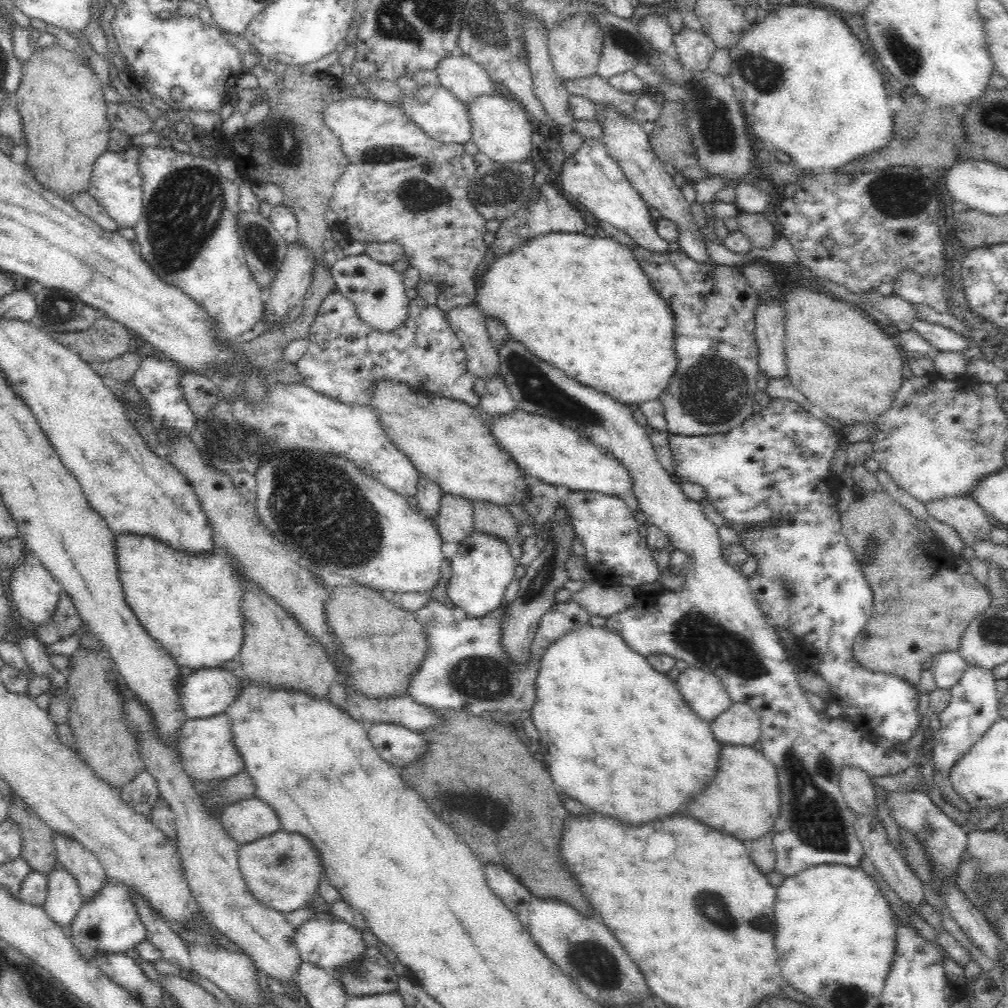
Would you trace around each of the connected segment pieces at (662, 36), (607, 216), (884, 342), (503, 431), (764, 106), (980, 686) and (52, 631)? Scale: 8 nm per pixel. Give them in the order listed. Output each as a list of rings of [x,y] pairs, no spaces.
[[[650,14],[642,18],[637,25],[642,38],[652,49],[658,53],[672,51],[673,35],[667,16]]]
[[[584,138],[583,144],[572,158],[564,161],[561,180],[565,194],[572,196],[576,202],[580,202],[600,222],[608,222],[614,228],[624,230],[636,241],[636,244],[646,250],[662,254],[670,252],[668,250],[670,242],[660,238],[656,232],[654,218],[648,213],[649,206],[629,183],[624,171],[618,166],[616,159],[612,158],[601,140]]]
[[[797,284],[786,292],[783,304],[786,311],[786,334],[784,338],[787,359],[787,376],[812,404],[818,405],[824,414],[842,424],[874,424],[875,418],[892,408],[898,389],[904,382],[904,356],[894,346],[894,340],[882,332],[865,312],[856,312],[850,304],[840,299],[829,298],[811,286]]]
[[[516,408],[507,415],[488,421],[488,425],[492,437],[514,462],[526,474],[536,476],[546,484],[566,486],[574,492],[596,491],[618,497],[633,487],[632,475],[620,460],[552,417]]]
[[[800,1],[799,4],[780,6],[768,14],[760,24],[746,25],[739,41],[729,50],[731,58],[732,85],[735,98],[742,108],[745,124],[752,128],[754,134],[765,141],[770,141],[777,150],[781,150],[790,157],[790,163],[804,172],[834,172],[863,156],[886,148],[893,138],[894,112],[888,107],[888,90],[884,86],[882,76],[876,72],[870,54],[864,54],[862,42],[852,34],[852,30],[841,19],[837,12],[826,7]]]
[[[967,665],[961,679],[950,691],[948,706],[938,714],[940,730],[935,734],[933,749],[931,750],[930,766],[936,766],[945,777],[949,776],[954,762],[960,760],[969,748],[972,748],[987,733],[987,730],[1000,720],[999,698],[994,685],[992,671],[980,667]]]
[[[63,592],[59,596],[56,610],[53,612],[51,621],[45,626],[36,628],[36,635],[46,645],[52,644],[74,634],[83,628],[83,620],[78,614],[73,600]]]

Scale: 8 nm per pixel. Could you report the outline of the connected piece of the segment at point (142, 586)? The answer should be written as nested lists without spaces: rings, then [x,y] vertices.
[[[119,534],[115,538],[116,560],[125,601],[154,640],[172,655],[180,667],[214,668],[238,658],[244,638],[244,615],[241,609],[246,578],[226,558],[215,552],[188,554],[168,546],[157,537]]]

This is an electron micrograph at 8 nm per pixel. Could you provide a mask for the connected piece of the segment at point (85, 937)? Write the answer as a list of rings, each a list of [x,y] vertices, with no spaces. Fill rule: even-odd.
[[[104,880],[98,894],[85,900],[73,919],[69,932],[73,945],[80,954],[88,957],[92,956],[96,950],[97,952],[124,953],[128,950],[132,951],[140,940],[147,938],[146,925],[140,919],[140,913],[136,909],[133,898],[134,895],[127,886]]]

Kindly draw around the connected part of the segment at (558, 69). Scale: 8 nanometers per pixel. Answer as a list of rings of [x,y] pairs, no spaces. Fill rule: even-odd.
[[[584,15],[568,17],[555,29],[547,34],[546,47],[550,53],[552,70],[560,83],[575,81],[577,78],[591,77],[597,74],[597,66],[602,52],[602,33],[594,19],[588,19]]]

